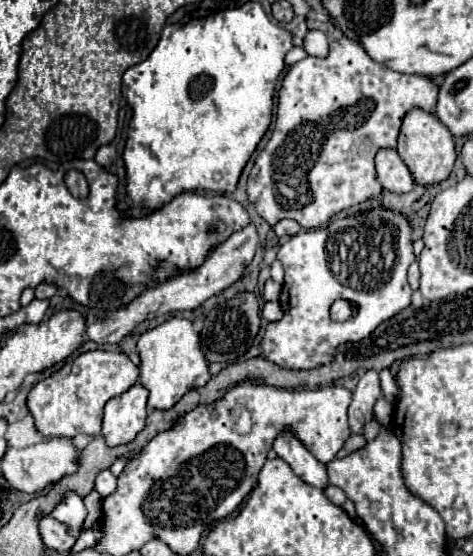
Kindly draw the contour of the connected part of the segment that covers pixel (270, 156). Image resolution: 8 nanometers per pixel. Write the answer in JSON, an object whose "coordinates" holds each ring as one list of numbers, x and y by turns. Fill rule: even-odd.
{"coordinates":[[341,36,329,46,325,58,307,56,293,64,285,74,279,90,277,120,271,138,263,152,257,156,255,166,247,180,247,198,255,206,257,214,271,226,281,218,297,220,303,228,321,228,341,210,351,208,367,200,369,196,381,194,381,184,377,182,373,158,379,148,395,148,397,134,403,116,411,108,423,108,435,112,437,86,433,80,393,72,385,64,379,64,367,56,367,52,353,40]]}

